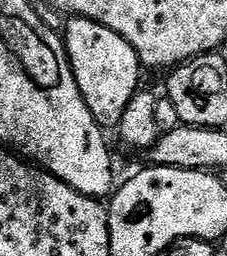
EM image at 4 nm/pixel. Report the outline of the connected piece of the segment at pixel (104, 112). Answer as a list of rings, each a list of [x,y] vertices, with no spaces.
[[[72,17],[67,23],[62,31],[64,48],[68,50],[72,72],[90,113],[102,125],[119,124],[126,105],[141,86],[142,64],[136,50],[121,35],[114,33],[114,29],[106,29],[106,25],[93,19]]]

